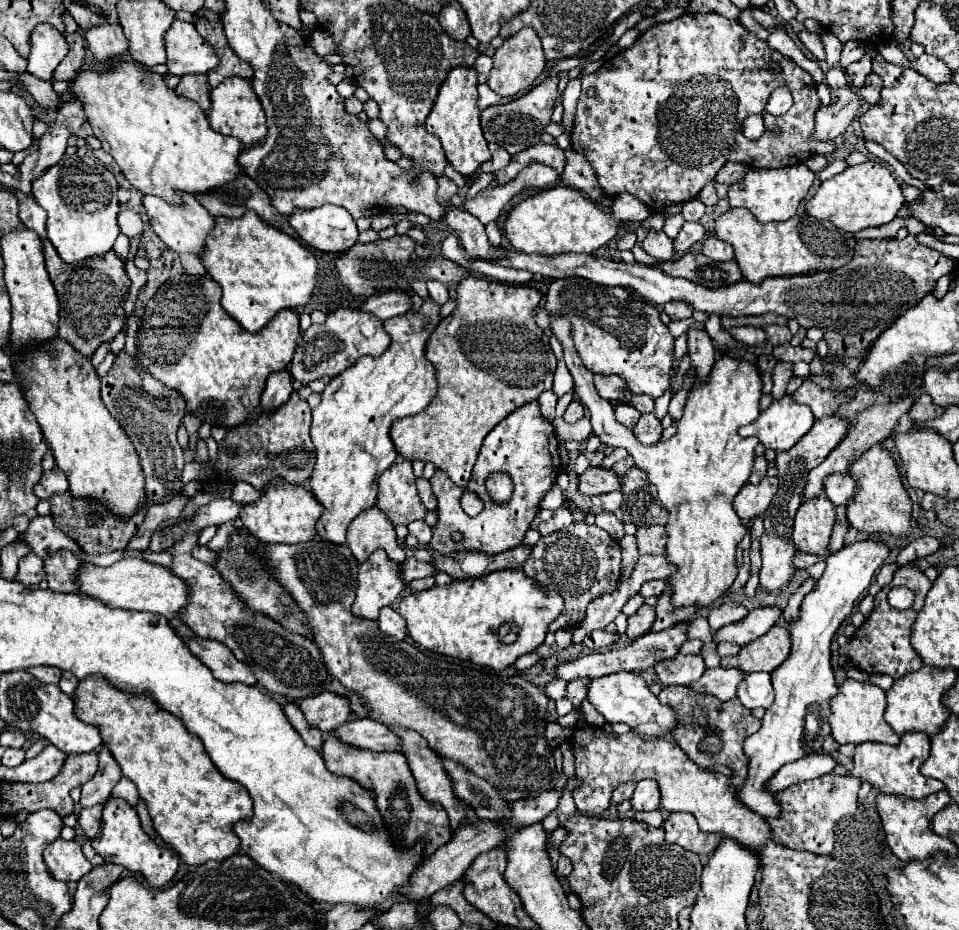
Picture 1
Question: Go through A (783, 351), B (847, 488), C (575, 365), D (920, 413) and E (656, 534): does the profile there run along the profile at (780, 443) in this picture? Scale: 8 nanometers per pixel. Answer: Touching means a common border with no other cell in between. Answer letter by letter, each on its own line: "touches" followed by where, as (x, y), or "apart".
A: apart
B: apart
C: touches (749, 436)
D: apart
E: apart

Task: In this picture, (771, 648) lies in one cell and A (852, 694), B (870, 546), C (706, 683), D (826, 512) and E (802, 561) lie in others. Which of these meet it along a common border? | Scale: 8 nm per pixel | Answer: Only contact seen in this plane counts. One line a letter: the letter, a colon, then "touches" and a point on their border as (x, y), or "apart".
A: apart
B: touches (788, 654)
C: touches (734, 667)
D: apart
E: apart

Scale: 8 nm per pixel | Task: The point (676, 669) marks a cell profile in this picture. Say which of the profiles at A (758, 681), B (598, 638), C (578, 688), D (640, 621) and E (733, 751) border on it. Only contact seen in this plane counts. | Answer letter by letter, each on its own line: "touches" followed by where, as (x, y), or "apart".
A: apart
B: apart
C: apart
D: apart
E: touches (676, 684)

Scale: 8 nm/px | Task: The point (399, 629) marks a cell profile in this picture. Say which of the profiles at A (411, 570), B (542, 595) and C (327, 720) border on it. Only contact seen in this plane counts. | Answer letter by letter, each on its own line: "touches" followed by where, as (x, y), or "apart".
A: apart
B: touches (406, 623)
C: apart

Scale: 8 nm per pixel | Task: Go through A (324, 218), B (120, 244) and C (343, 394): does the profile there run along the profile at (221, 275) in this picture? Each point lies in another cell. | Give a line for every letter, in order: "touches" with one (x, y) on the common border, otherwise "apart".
A: touches (307, 246)
B: apart
C: apart

